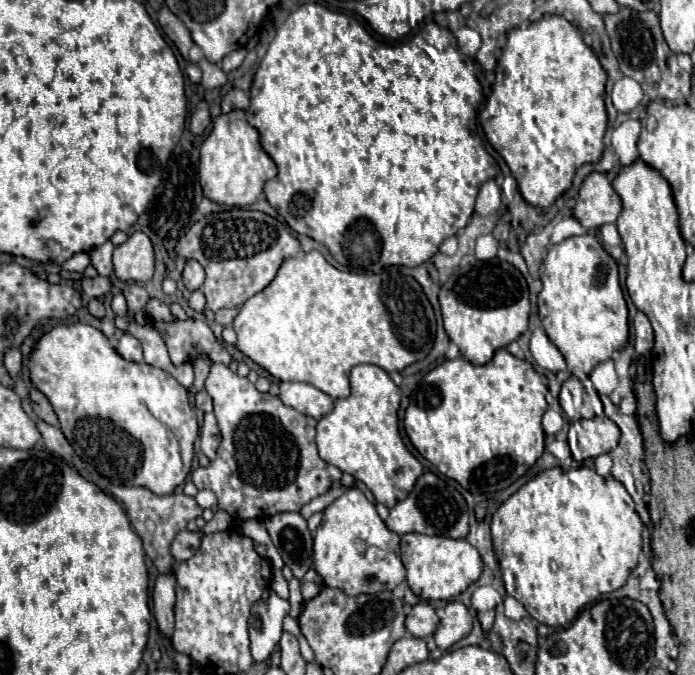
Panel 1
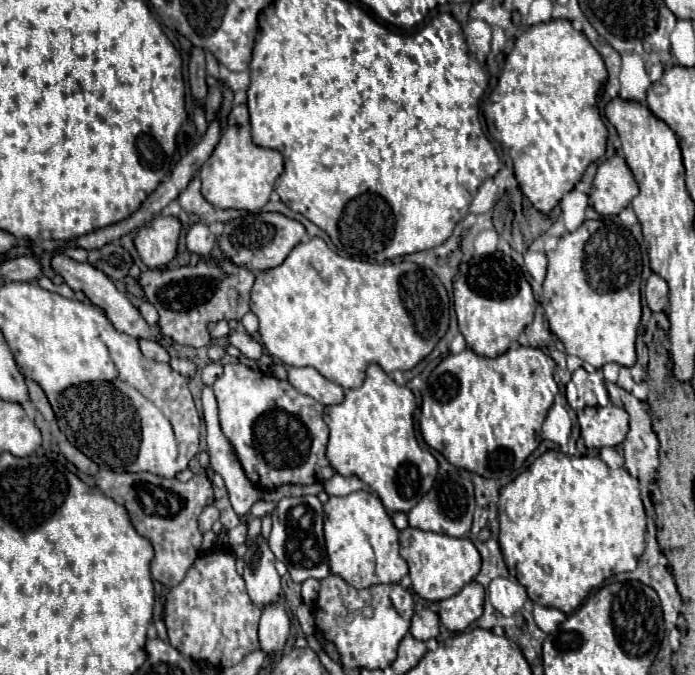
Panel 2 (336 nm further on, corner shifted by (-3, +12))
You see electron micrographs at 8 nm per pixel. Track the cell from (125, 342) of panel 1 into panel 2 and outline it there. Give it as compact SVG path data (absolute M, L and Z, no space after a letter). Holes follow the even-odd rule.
M141 338L141 340L139 340L139 346L141 346L141 352L143 352L147 358L153 358L153 360L159 360L159 362L169 362L169 352L167 352L159 342Z

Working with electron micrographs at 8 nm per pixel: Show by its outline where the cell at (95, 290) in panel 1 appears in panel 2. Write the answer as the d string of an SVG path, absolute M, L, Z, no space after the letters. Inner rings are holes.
M215 258L199 260L195 268L183 266L175 270L147 270L139 276L139 286L145 298L159 312L159 328L165 336L171 336L179 344L193 348L207 346L211 342L209 324L219 320L237 320L249 312L249 292L255 276L247 268L239 268L229 260L221 260L217 266Z

